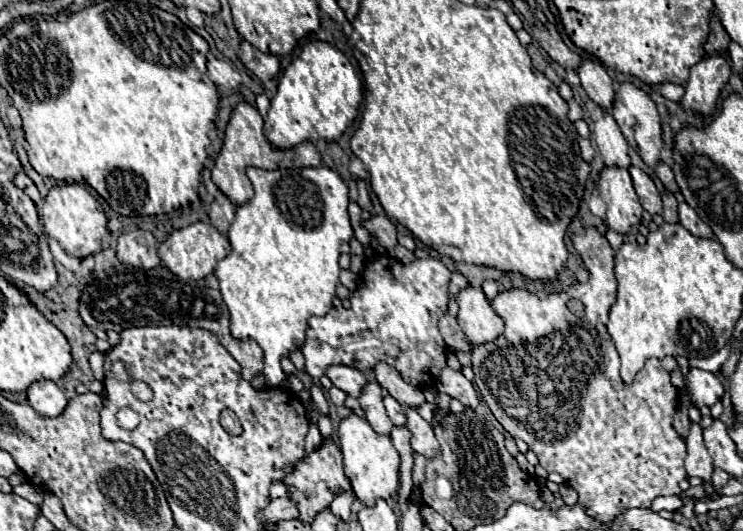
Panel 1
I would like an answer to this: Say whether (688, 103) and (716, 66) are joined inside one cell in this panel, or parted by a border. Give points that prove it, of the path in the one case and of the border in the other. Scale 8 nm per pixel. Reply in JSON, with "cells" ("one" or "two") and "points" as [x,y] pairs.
{"cells":"one","points":[[697,69],[709,73]]}

